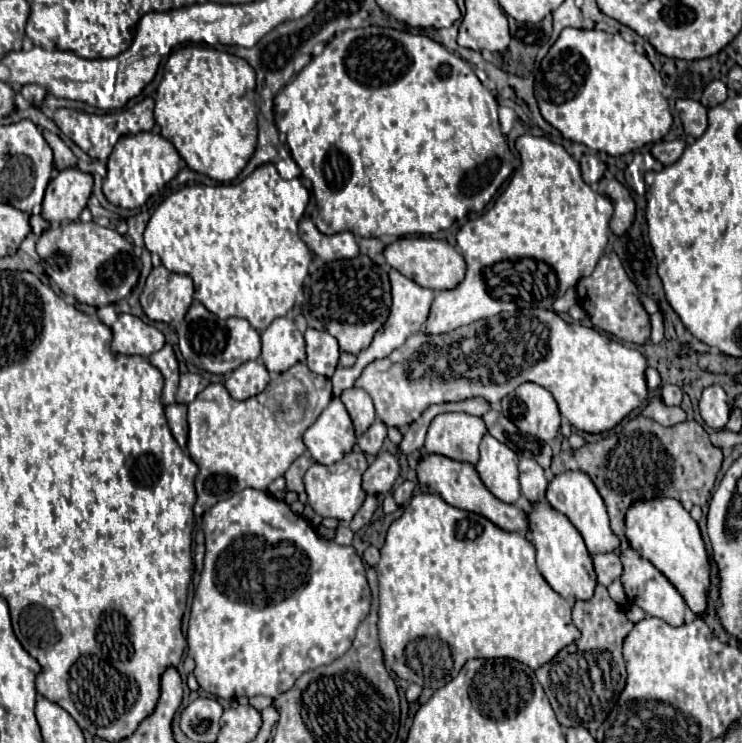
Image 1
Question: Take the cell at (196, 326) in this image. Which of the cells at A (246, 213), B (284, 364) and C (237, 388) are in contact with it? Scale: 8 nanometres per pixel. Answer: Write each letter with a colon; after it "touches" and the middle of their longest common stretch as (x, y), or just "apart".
A: touches (229, 317)
B: touches (260, 346)
C: touches (241, 364)

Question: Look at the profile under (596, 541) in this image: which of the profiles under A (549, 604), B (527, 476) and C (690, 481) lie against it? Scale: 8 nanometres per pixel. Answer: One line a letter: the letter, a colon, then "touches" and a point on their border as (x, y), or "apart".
A: apart
B: touches (547, 489)
C: touches (593, 484)

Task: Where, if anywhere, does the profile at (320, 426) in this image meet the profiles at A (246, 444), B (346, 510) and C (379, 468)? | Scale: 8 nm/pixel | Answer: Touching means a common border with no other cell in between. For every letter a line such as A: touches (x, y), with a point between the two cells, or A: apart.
A: touches (312, 424)
B: touches (334, 462)
C: apart

